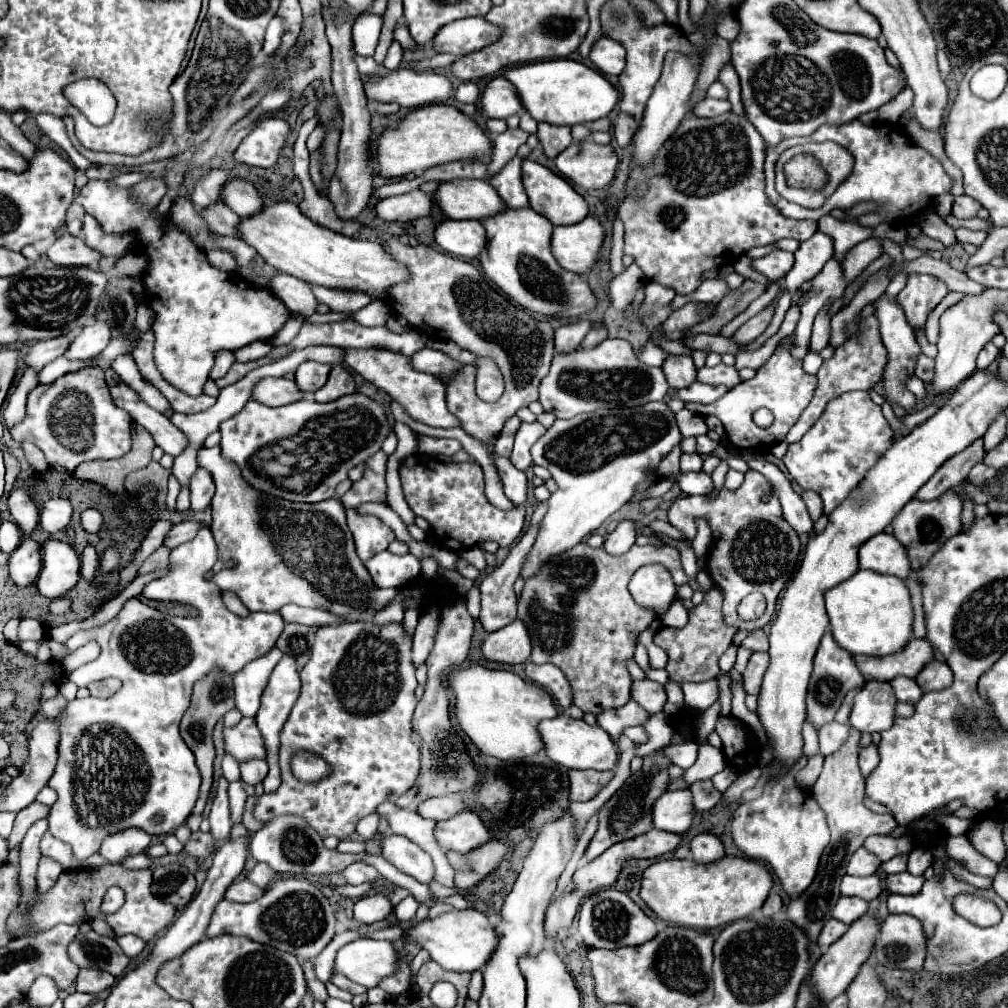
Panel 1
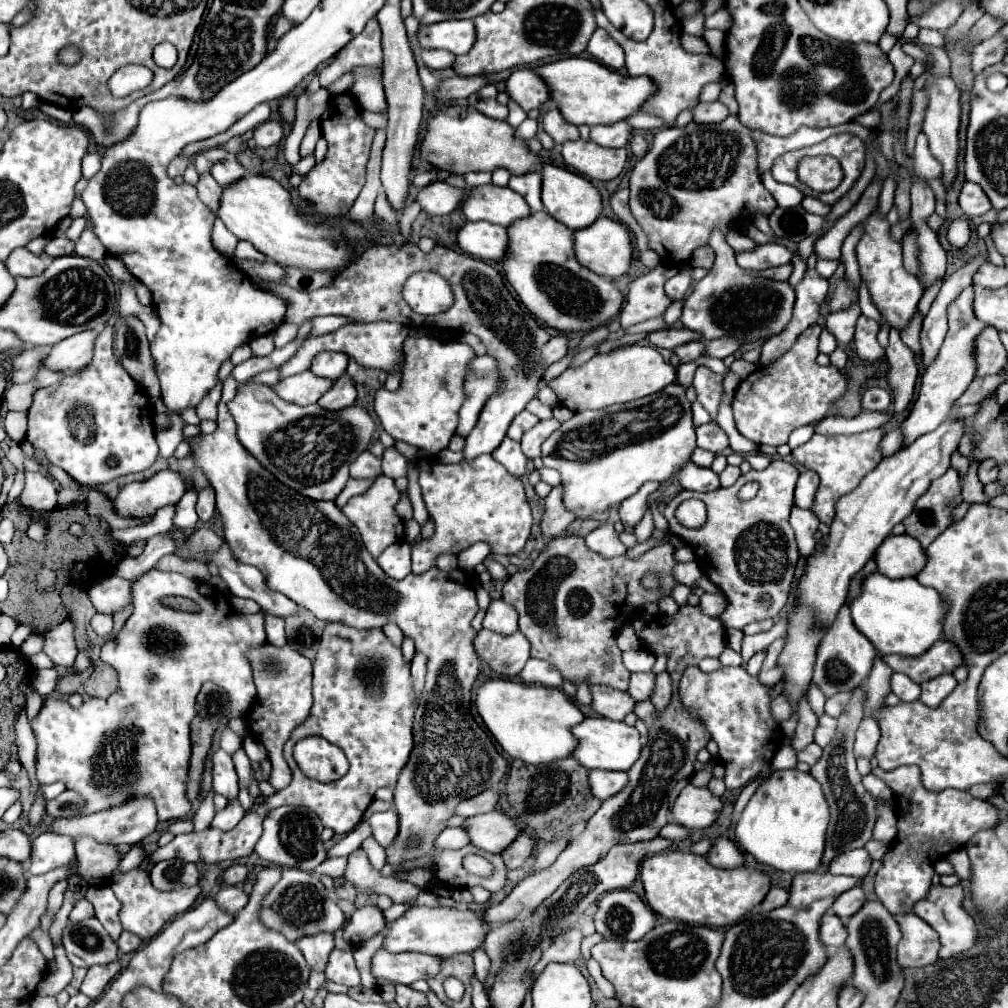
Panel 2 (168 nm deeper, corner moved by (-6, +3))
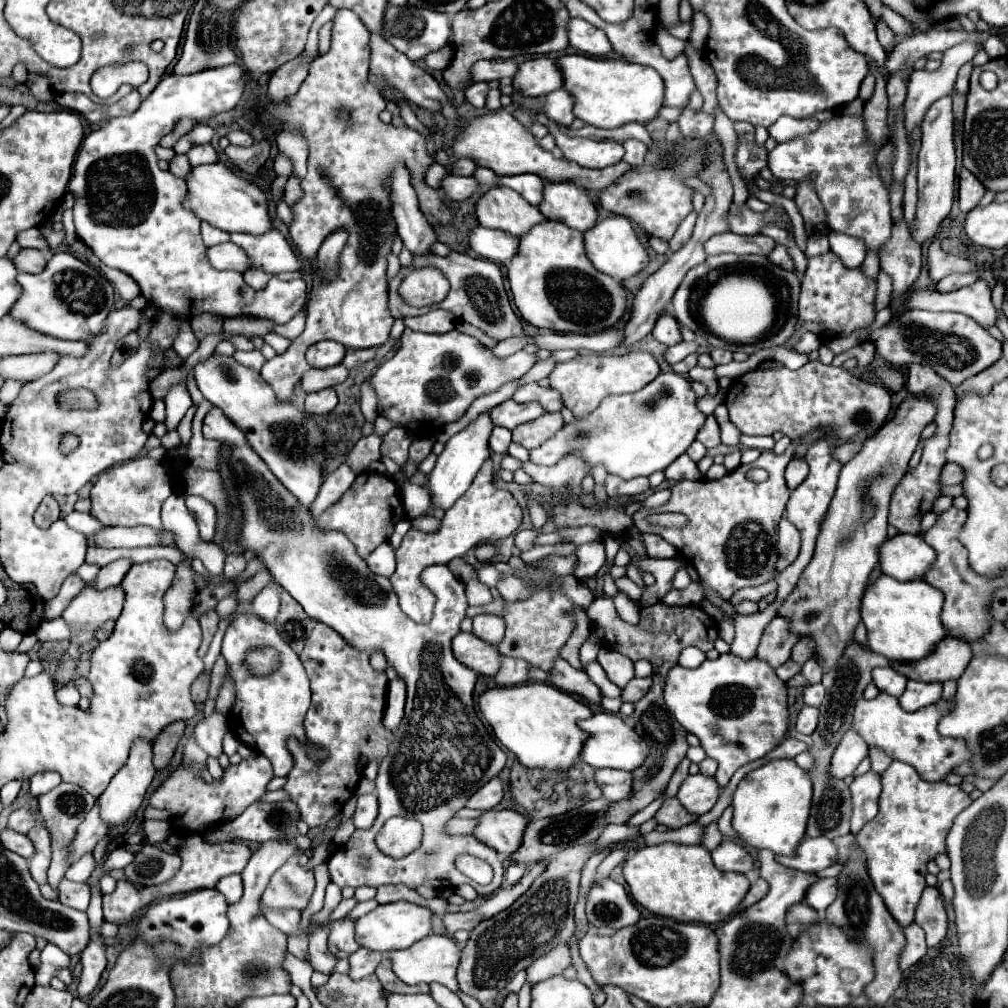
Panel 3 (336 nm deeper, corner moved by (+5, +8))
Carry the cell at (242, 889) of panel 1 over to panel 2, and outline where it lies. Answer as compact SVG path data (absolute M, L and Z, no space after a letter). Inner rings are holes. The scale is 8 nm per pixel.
M222 886L216 894L214 894L214 902L220 904L220 908L228 914L238 914L246 902L248 902L248 894L244 894L242 886Z

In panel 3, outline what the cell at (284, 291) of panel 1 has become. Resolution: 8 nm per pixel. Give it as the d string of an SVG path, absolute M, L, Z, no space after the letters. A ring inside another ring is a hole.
M235 243L209 247L207 257L215 269L231 269L231 271L239 271L239 273L245 273L247 269L251 269L249 255Z

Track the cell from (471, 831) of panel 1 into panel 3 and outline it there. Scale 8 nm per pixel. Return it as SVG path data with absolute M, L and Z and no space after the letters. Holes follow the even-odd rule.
M489 809L477 819L475 837L483 845L495 849L501 855L513 853L521 843L521 831L527 825L527 817L517 811L495 811Z

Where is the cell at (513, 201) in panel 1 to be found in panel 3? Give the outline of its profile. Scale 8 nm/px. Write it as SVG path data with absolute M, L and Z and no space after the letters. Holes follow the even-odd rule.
M533 173L499 177L499 183L505 185L505 187L515 189L515 191L517 191L525 201L529 201L531 205L539 205L539 201L541 201L543 181L541 181L541 177L537 177L537 175L533 175Z

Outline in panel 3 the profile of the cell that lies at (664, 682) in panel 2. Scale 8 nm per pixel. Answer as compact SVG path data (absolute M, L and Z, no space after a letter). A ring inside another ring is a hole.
M645 677L645 679L633 679L633 681L629 681L629 685L623 689L621 701L637 703L639 699L645 697L645 693L649 691L649 687L651 687L651 677Z

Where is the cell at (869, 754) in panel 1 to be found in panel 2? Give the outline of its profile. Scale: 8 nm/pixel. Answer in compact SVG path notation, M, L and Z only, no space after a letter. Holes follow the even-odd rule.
M900 766L890 772L876 768L872 772L890 786L898 800L898 834L884 854L882 866L874 878L878 900L896 916L912 912L914 904L926 898L932 886L934 862L946 858L956 848L962 848L978 830L996 826L998 814L988 800L974 798L962 790L924 790L918 766Z

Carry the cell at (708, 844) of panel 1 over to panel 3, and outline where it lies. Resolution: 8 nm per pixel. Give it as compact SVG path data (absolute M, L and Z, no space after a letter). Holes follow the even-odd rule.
M729 839L719 843L719 847L711 851L711 857L713 857L715 867L721 871L749 873L753 869L753 859L747 853L747 849L737 845L735 841L729 841Z

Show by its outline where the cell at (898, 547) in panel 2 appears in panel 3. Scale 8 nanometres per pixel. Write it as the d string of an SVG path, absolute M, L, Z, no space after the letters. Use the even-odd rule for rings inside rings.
M895 535L879 547L879 567L897 581L923 579L925 569L935 559L935 551L921 535Z

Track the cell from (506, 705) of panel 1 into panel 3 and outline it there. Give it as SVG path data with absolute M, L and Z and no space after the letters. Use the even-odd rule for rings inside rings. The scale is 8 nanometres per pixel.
M547 683L487 689L479 695L479 709L493 727L499 743L503 743L521 765L545 769L565 769L579 759L585 733L577 727L577 719L591 717L591 709L585 703Z

